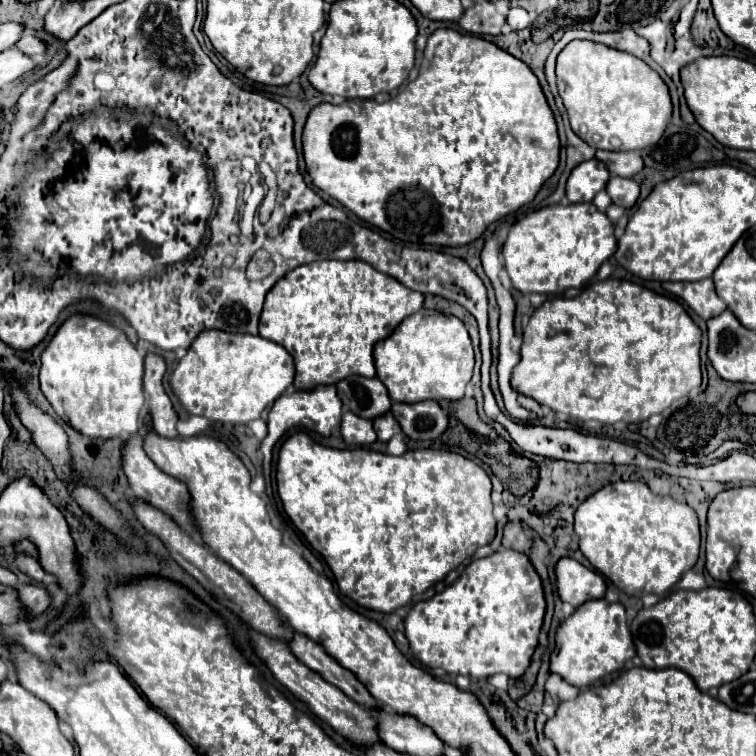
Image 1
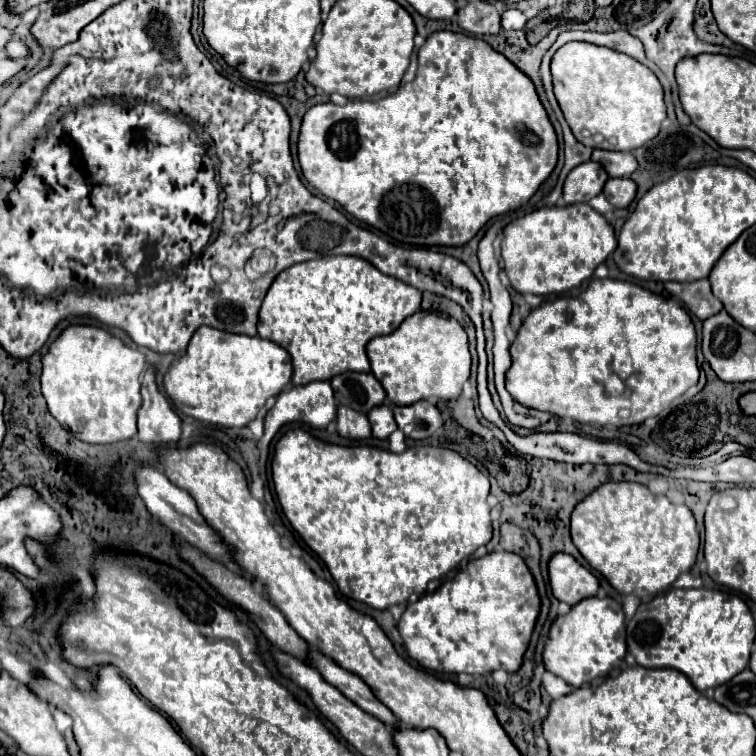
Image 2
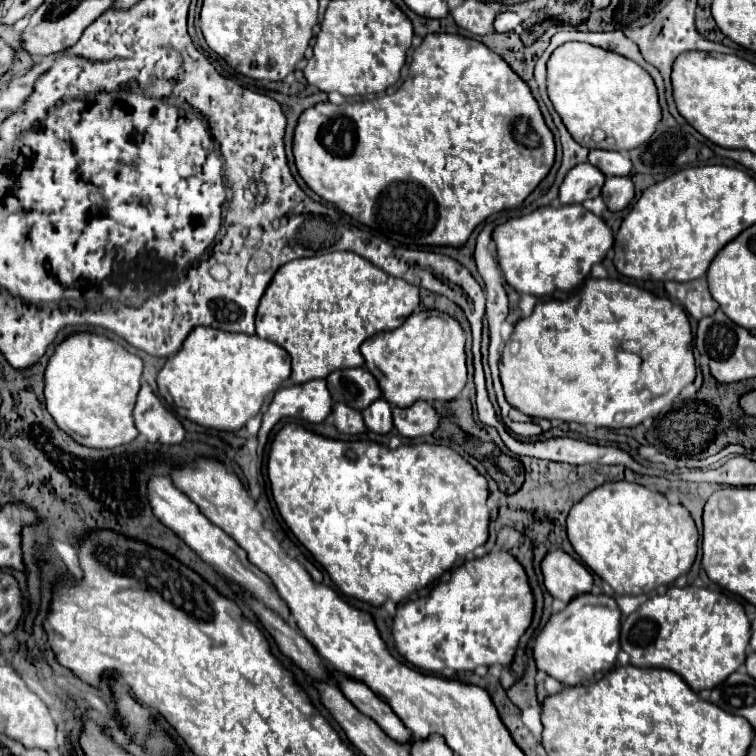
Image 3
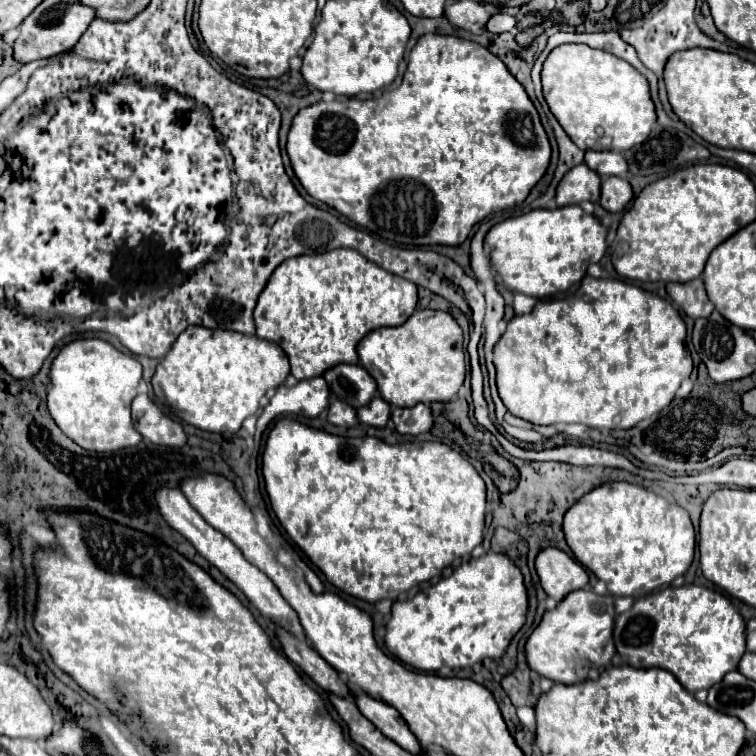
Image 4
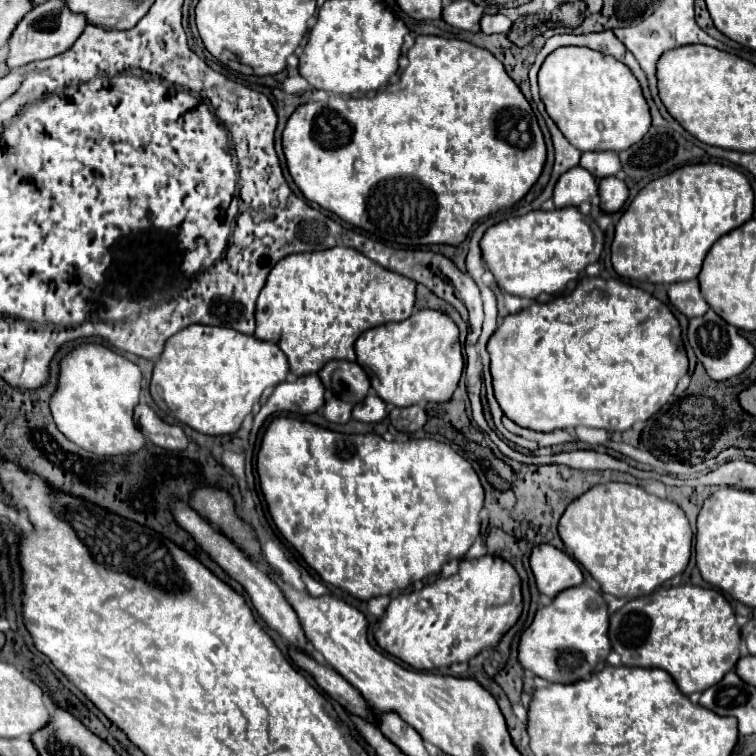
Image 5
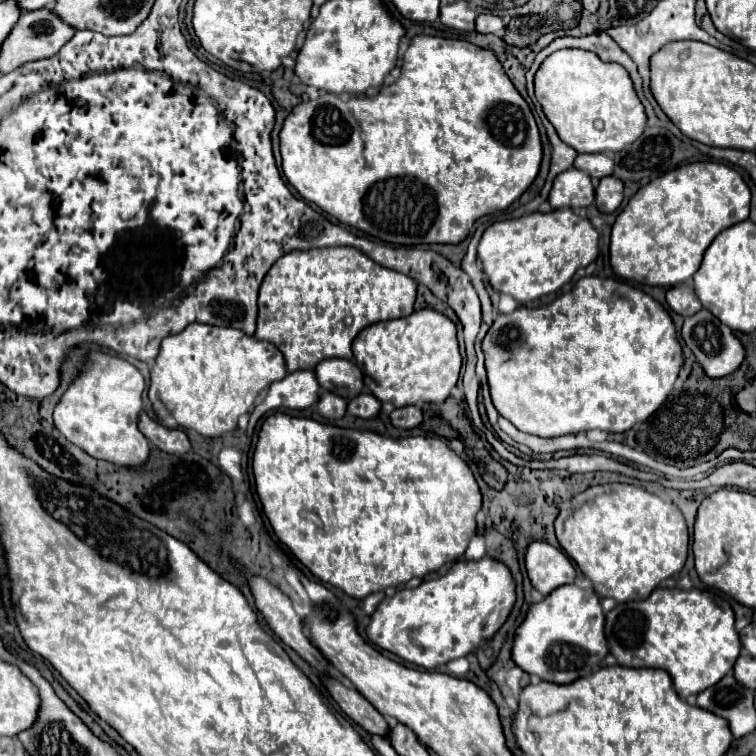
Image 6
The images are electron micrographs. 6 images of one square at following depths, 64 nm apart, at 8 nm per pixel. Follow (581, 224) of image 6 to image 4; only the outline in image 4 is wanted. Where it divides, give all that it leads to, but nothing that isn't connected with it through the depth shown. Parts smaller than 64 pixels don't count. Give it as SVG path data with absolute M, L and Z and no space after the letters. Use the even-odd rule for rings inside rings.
M564 206L556 210L538 208L492 226L486 236L486 244L490 246L492 266L508 290L532 298L542 298L554 292L568 290L572 284L578 284L586 276L586 268L598 262L606 252L606 228L600 224L598 218L586 214L580 206Z

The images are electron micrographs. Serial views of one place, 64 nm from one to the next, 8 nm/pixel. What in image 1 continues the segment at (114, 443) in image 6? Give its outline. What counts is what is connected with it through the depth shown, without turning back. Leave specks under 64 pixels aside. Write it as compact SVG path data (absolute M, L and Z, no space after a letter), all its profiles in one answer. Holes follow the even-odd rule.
M72 316L54 334L46 350L42 352L40 388L54 408L54 412L76 432L92 438L128 438L138 432L138 418L144 410L146 398L142 392L144 356L126 340L126 336L112 324L92 316Z

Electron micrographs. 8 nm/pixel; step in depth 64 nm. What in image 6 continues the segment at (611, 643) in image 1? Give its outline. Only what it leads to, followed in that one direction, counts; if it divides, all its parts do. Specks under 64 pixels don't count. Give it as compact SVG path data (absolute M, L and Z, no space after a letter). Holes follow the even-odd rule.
M566 584L556 588L552 594L548 594L544 600L532 604L528 608L526 618L514 632L514 646L512 646L512 660L528 674L540 676L540 680L556 682L556 684L568 684L580 678L582 674L592 674L604 656L608 654L606 638L604 638L604 612L600 606L598 596L592 590L582 590L576 584Z

